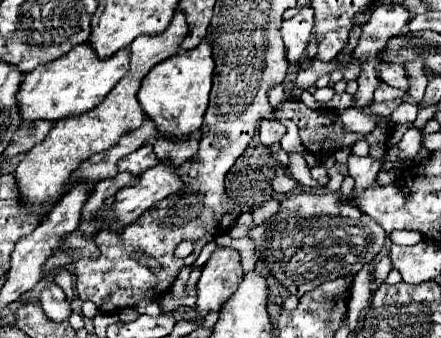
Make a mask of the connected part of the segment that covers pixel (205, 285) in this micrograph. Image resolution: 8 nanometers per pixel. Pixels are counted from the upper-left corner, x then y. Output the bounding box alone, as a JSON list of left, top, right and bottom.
[196,247,242,317]

